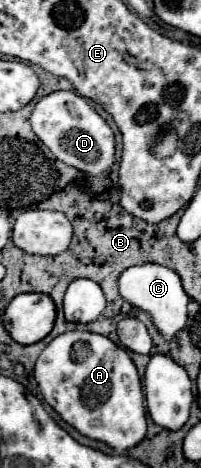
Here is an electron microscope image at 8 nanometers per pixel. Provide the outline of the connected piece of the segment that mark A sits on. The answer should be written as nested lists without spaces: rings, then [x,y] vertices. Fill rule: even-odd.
[[[67,332],[57,336],[37,358],[35,380],[43,400],[77,432],[105,442],[117,452],[135,448],[147,434],[143,390],[127,350],[101,334]]]

